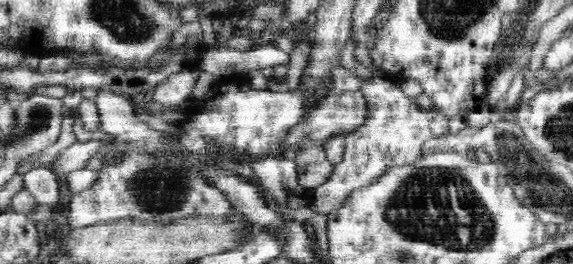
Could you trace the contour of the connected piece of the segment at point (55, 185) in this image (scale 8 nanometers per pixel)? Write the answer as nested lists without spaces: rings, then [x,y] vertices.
[[[33,168],[24,176],[24,189],[35,197],[37,204],[57,207],[59,205],[59,178],[50,168]]]

